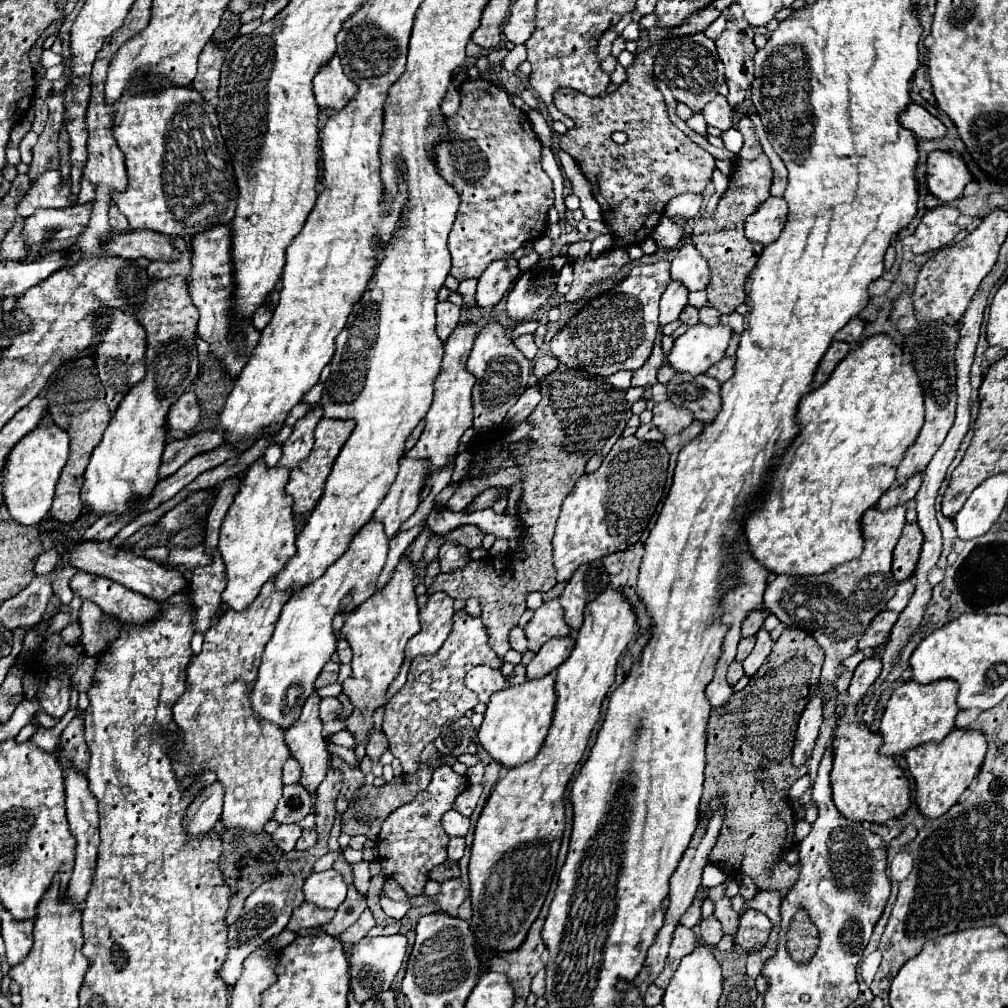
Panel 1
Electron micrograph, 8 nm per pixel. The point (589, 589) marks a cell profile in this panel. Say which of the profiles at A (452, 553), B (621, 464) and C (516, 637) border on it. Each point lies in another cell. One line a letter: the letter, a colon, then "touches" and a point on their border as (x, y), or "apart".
A: apart
B: touches (580, 565)
C: apart

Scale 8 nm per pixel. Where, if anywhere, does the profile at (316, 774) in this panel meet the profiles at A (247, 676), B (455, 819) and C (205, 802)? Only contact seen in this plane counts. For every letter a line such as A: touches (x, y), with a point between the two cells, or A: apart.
A: touches (286, 744)
B: apart
C: apart

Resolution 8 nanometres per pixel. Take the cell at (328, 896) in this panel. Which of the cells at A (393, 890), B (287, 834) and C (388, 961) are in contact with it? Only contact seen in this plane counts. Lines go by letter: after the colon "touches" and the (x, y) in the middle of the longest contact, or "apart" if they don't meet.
A: apart
B: apart
C: apart

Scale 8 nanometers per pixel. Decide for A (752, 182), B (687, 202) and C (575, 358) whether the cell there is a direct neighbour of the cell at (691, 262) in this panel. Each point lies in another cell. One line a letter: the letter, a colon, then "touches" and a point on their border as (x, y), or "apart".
A: touches (703, 259)
B: apart
C: touches (669, 272)

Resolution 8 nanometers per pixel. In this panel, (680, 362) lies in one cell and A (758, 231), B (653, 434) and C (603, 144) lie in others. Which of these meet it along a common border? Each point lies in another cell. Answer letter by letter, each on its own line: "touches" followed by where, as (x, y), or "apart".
A: apart
B: apart
C: apart

